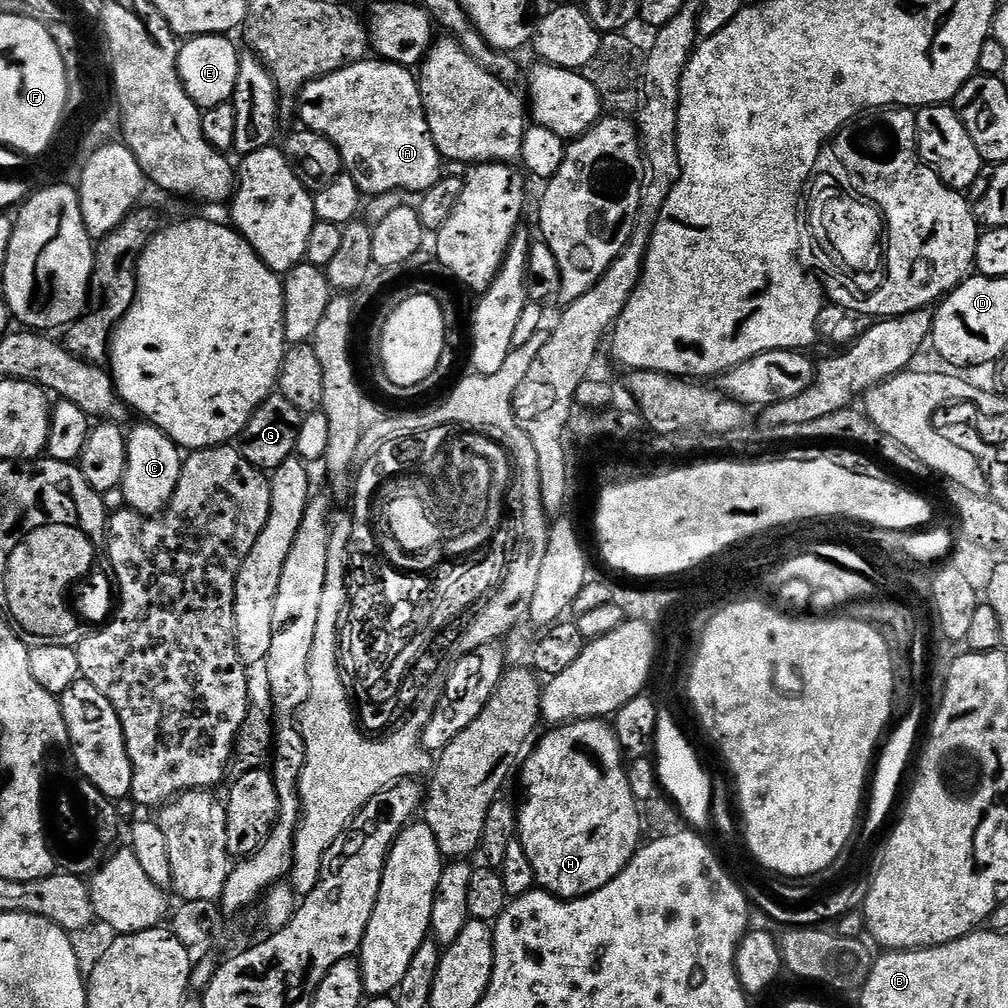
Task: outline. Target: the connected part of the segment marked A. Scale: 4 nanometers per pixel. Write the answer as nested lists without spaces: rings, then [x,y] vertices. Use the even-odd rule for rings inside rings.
[[[365,58],[356,64],[346,65],[342,70],[331,72],[328,76],[320,76],[317,80],[307,81],[307,83],[299,89],[298,95],[300,95],[300,120],[304,123],[301,125],[303,125],[307,131],[322,134],[327,140],[334,142],[334,146],[340,152],[340,157],[342,158],[345,169],[352,175],[354,182],[360,187],[360,191],[365,197],[371,198],[378,194],[386,194],[387,192],[403,192],[405,194],[416,192],[415,194],[423,194],[427,188],[434,186],[440,181],[442,175],[442,169],[440,169],[442,157],[435,146],[434,138],[431,137],[427,119],[424,117],[420,81],[407,67],[388,63],[387,60],[381,58]]]

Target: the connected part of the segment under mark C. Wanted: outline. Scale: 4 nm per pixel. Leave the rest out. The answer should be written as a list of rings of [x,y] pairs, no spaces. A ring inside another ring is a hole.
[[[136,422],[127,433],[128,453],[126,454],[126,474],[122,485],[124,500],[129,509],[149,518],[160,515],[172,500],[178,486],[182,449],[160,428],[147,422]]]

